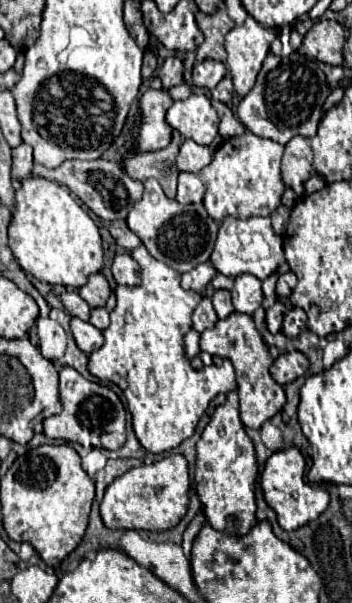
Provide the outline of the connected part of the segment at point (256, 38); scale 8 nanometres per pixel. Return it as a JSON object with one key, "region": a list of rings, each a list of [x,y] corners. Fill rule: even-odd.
{"region":[[[252,16],[226,34],[226,66],[232,72],[234,88],[240,96],[246,96],[252,90],[274,38],[276,32],[264,28]]]}

